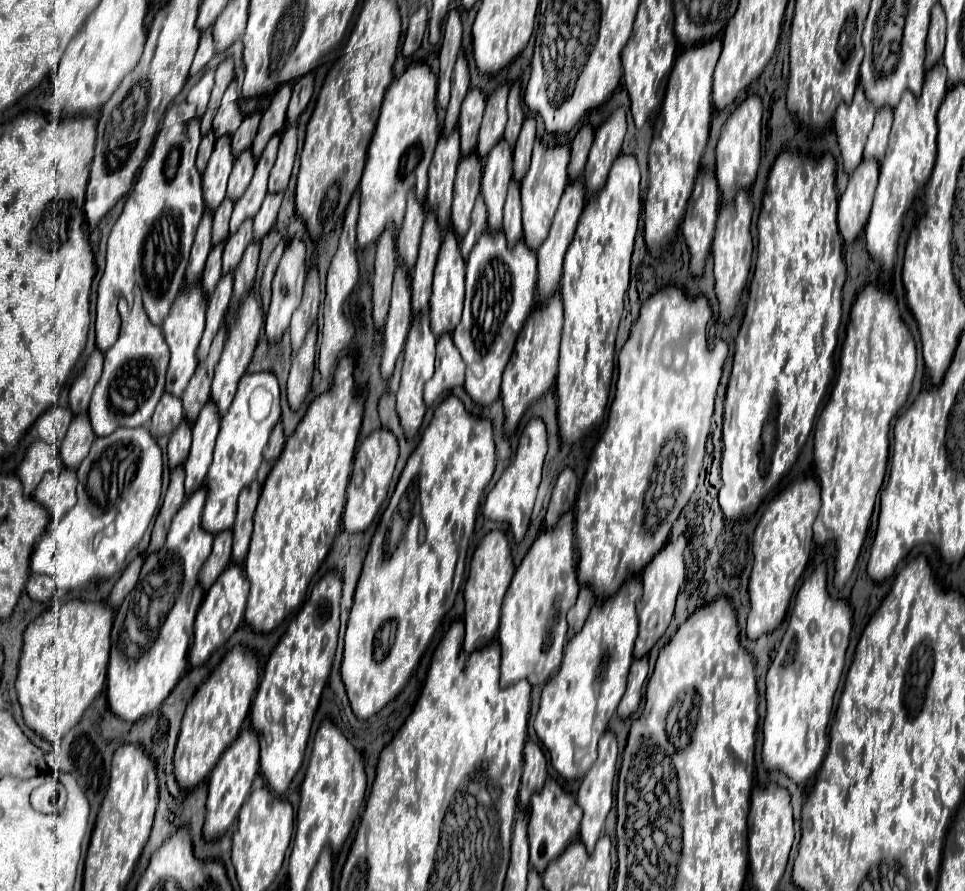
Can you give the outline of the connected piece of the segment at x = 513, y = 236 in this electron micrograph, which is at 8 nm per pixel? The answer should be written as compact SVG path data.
M512 180L512 184L508 186L502 230L504 230L506 240L508 240L510 246L514 246L516 240L520 240L520 236L522 236L522 222L520 222L520 184L516 184L516 180Z

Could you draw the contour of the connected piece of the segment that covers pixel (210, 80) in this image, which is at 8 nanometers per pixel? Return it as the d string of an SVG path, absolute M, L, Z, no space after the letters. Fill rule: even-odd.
M208 70L208 72L198 80L198 84L188 92L188 98L186 98L186 100L192 102L192 104L196 104L198 116L202 116L202 114L206 112L212 86L214 86L214 70Z

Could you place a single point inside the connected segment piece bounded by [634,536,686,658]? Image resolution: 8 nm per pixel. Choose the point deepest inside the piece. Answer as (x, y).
(662, 578)

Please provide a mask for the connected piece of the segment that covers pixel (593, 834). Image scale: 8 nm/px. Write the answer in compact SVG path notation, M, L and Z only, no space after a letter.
M608 730L608 732L604 732L604 736L600 738L600 744L598 744L598 760L592 764L588 774L582 778L580 790L576 794L576 802L584 812L582 824L580 824L580 840L588 848L588 852L594 850L594 844L600 838L606 814L612 808L612 784L614 784L614 774L616 774L616 758L618 758L616 736L614 736L614 732Z

